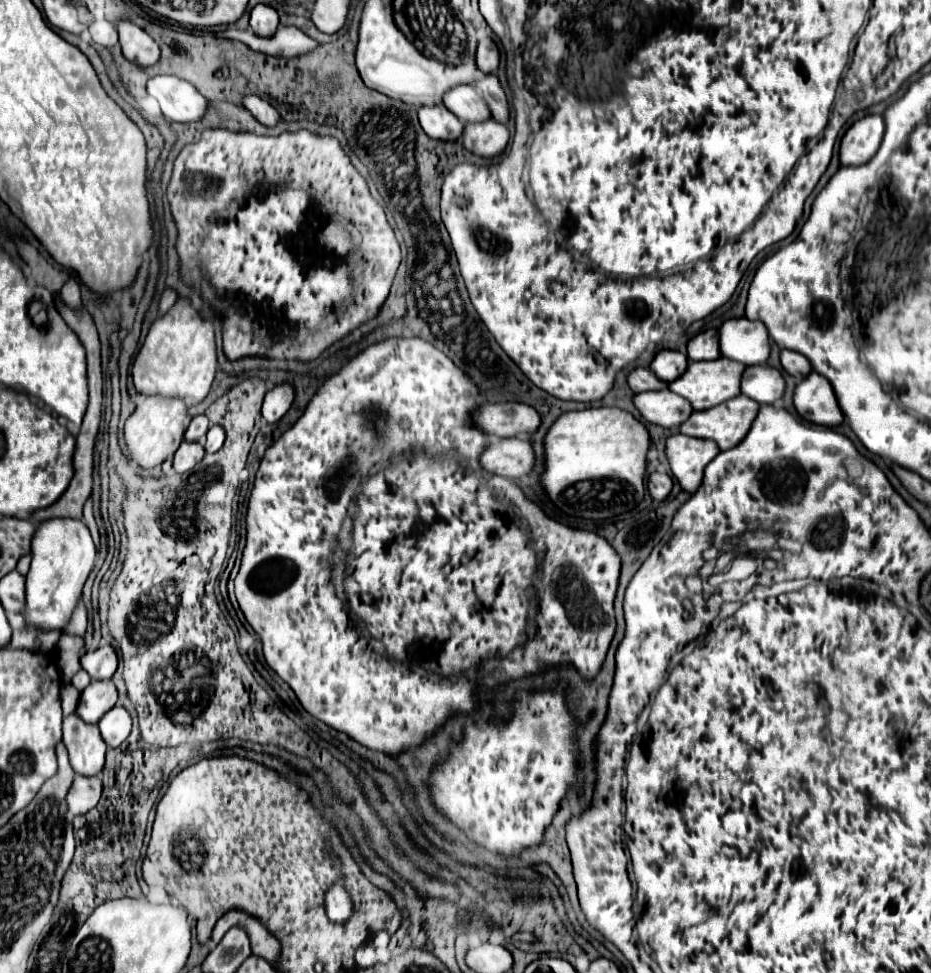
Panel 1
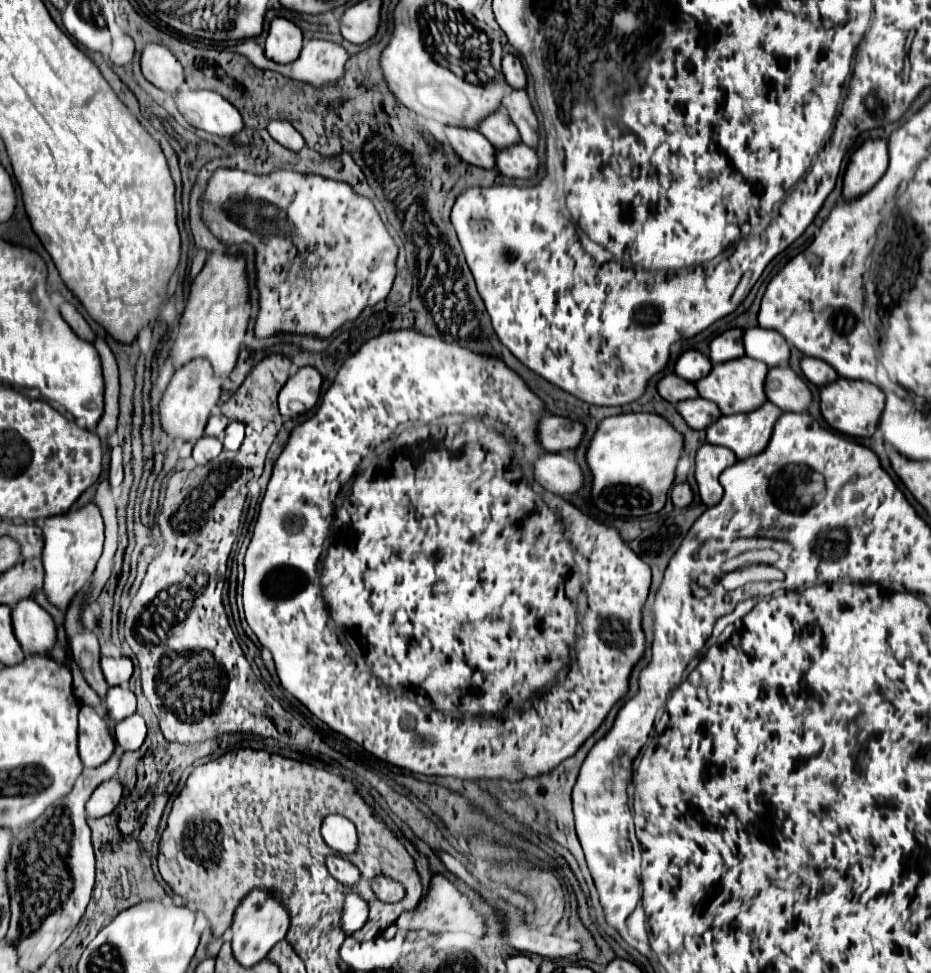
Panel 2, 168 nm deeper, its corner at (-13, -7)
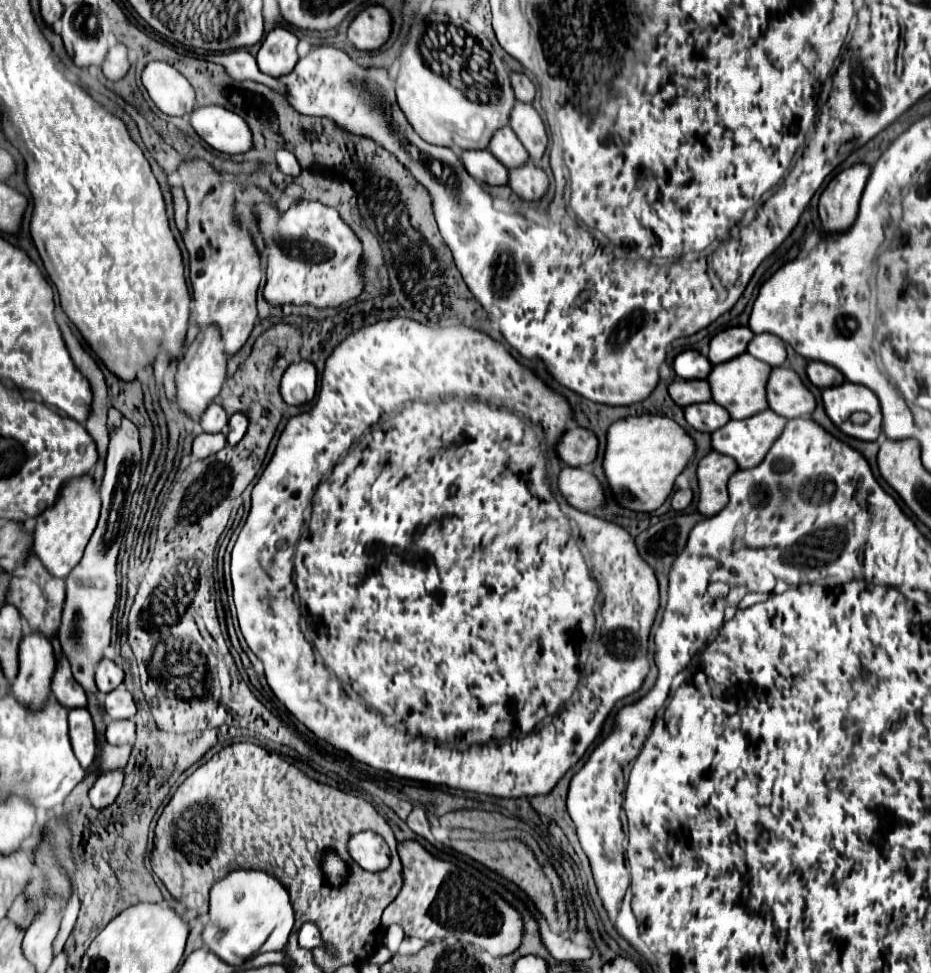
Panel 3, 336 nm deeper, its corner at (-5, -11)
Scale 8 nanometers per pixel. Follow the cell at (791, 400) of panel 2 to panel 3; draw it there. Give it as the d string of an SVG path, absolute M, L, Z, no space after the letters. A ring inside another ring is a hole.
M774 367L768 379L768 405L774 413L794 419L808 417L816 409L816 399L812 391L802 383L796 371L790 367Z

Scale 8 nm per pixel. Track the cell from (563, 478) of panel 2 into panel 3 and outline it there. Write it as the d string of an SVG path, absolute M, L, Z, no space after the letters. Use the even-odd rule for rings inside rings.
M564 467L558 477L558 487L566 501L580 511L594 511L606 505L606 495L590 467Z

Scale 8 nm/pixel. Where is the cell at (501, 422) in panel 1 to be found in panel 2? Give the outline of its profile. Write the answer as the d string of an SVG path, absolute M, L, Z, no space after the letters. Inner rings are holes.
M544 415L538 423L538 441L544 451L572 451L582 439L584 427L578 421L570 421L558 415Z

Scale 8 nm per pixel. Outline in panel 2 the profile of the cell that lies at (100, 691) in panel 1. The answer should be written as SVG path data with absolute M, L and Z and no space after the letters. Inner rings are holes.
M110 687L104 699L106 717L112 723L118 723L136 711L136 695L124 687Z

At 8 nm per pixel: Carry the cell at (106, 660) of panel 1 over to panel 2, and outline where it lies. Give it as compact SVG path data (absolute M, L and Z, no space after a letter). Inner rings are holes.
M102 657L102 673L110 687L126 685L132 675L132 661L128 657Z

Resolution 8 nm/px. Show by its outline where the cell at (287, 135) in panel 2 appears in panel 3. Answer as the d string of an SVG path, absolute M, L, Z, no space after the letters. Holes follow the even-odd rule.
M278 151L276 153L276 163L278 163L278 167L280 167L280 171L284 173L284 175L300 175L300 165L298 165L298 161L296 161L296 157L290 153L290 151Z

